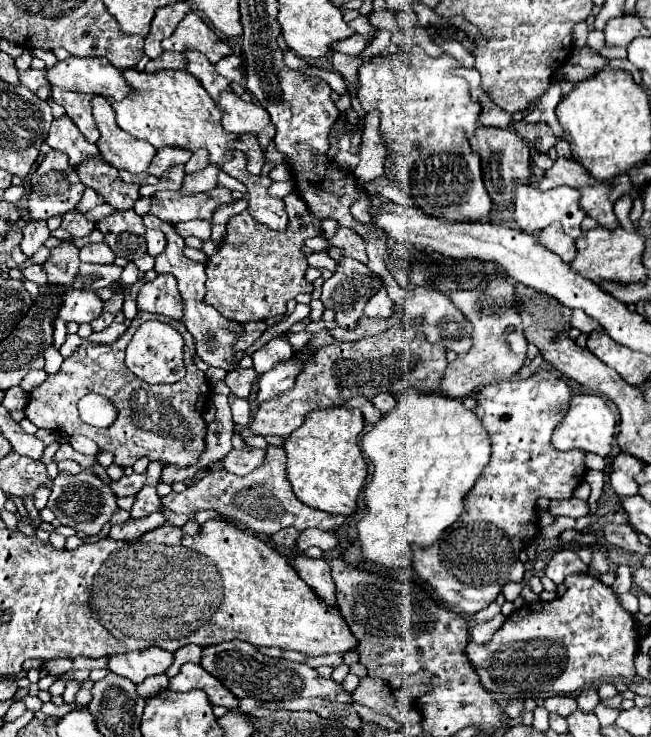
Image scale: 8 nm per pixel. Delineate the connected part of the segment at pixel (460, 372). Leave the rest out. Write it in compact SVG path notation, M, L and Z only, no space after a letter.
M508 275L490 277L476 289L456 289L448 293L450 301L456 305L456 309L460 309L472 327L472 347L468 353L458 355L452 363L448 363L440 381L442 395L450 399L462 399L480 389L480 385L510 379L524 365L526 337L522 333L522 317L518 313L514 293L516 291Z

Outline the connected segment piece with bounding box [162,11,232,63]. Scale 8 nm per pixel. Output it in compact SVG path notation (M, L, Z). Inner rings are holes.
M190 11L180 21L180 25L172 33L172 37L162 41L162 49L166 49L166 51L196 49L196 51L204 53L212 63L216 63L218 59L232 53L232 49L224 41L220 41L218 35L194 11Z

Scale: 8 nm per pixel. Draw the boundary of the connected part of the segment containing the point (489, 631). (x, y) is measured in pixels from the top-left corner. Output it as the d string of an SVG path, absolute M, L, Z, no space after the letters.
M498 613L492 621L488 621L488 623L484 623L484 625L476 625L474 629L472 629L472 641L474 643L478 643L478 645L486 645L486 643L490 643L490 639L492 639L492 635L500 629L500 625L506 621L506 617L502 615L502 613Z

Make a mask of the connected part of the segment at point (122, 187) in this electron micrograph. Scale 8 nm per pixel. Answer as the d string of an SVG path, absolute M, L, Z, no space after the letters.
M100 155L82 161L78 167L78 175L86 187L94 187L98 193L102 193L106 203L110 203L118 211L132 209L134 201L140 197L140 187L136 183L124 183L118 177L118 169L104 161Z

